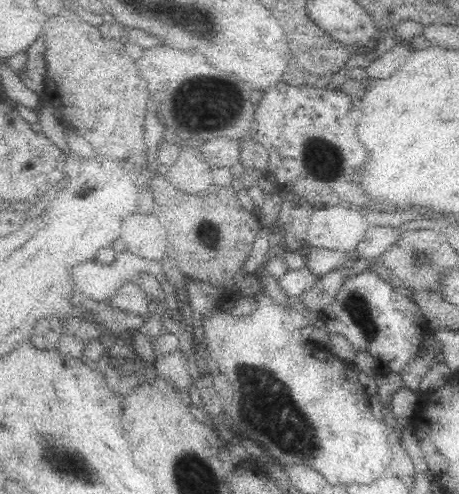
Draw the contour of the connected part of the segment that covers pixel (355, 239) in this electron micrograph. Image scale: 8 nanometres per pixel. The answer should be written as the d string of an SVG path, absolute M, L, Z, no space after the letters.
M340 204L318 210L310 222L305 246L352 253L352 257L347 259L349 262L362 259L356 257L359 255L355 251L368 230L365 212L370 211L361 211L360 216L352 210L340 208Z

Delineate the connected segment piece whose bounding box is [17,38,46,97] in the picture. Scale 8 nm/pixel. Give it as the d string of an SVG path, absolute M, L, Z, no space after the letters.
M36 38L36 42L29 48L30 50L28 50L28 54L26 54L26 56L28 56L27 61L23 69L17 72L17 76L26 88L30 89L30 91L36 95L43 97L46 91L46 65L44 64L44 56L40 56L40 54L42 54L42 40Z

